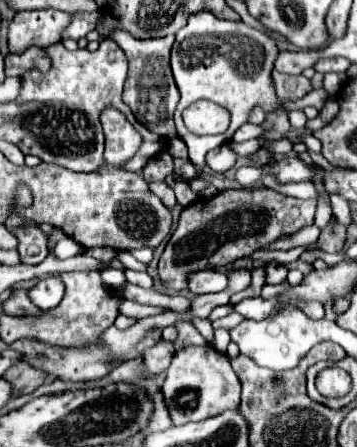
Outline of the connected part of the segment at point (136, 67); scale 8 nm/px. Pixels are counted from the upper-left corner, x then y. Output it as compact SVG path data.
M115 28L111 30L109 38L121 46L121 50L125 52L129 60L129 76L125 82L123 102L131 108L131 112L143 126L151 128L151 132L159 136L177 136L173 112L179 102L179 90L175 86L171 66L169 66L169 52L171 52L175 36L139 40L139 38L133 38L129 32Z

